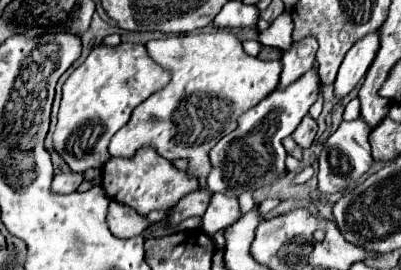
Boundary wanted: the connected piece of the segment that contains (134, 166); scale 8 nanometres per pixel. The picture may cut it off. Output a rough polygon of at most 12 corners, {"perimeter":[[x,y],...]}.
{"perimeter":[[151,147],[109,159],[101,186],[139,215],[195,191]]}

